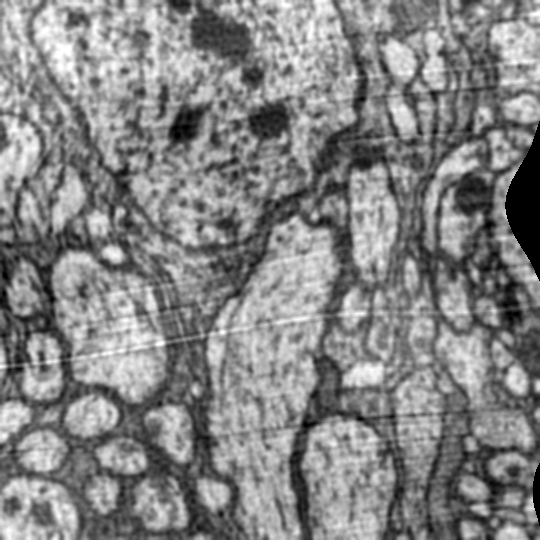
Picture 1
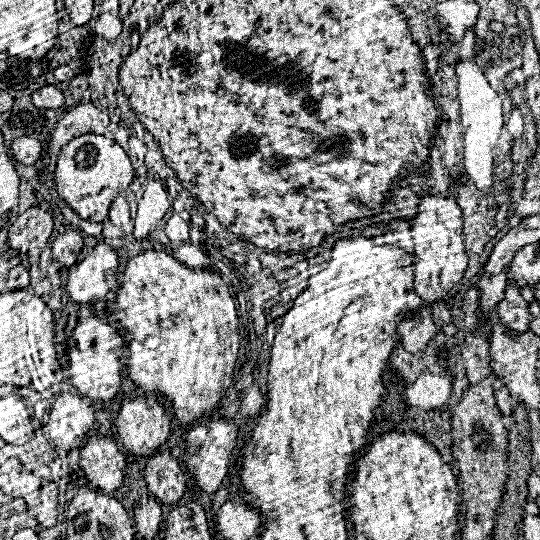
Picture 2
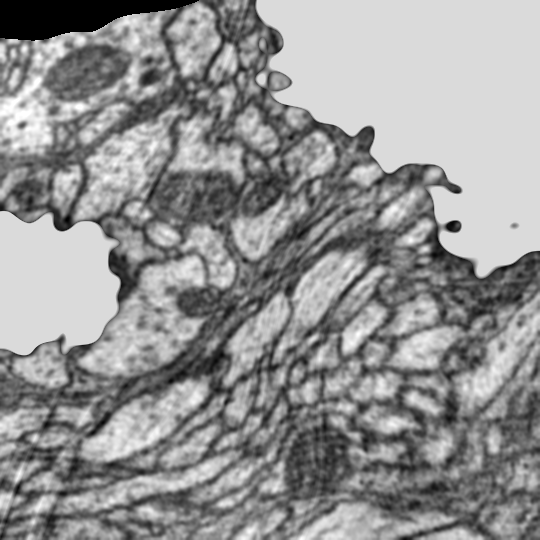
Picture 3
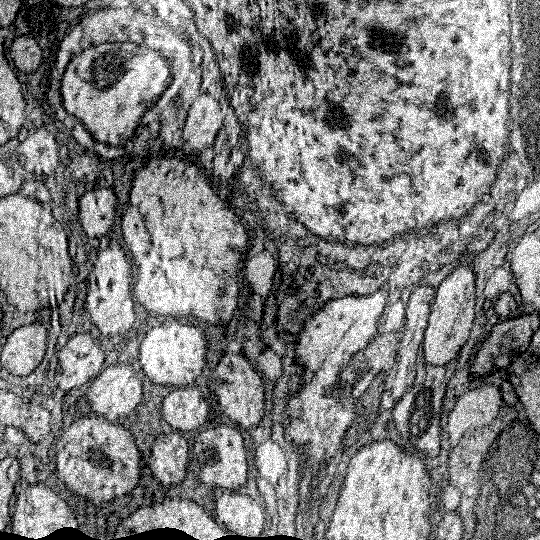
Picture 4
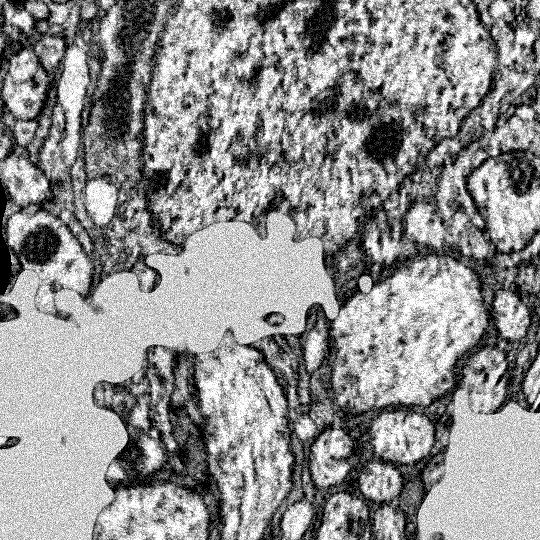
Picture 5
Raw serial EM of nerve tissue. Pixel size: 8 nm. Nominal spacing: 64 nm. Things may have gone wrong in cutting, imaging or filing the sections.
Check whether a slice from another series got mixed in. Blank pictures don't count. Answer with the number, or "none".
3

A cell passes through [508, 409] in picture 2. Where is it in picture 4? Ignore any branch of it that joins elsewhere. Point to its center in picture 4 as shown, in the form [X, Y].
[508, 393]

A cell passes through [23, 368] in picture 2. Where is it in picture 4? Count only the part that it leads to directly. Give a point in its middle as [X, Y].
[29, 250]

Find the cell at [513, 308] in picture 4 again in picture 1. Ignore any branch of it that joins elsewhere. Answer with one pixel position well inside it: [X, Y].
[412, 278]

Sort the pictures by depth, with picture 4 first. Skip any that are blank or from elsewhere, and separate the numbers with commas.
4, 5, 1, 2

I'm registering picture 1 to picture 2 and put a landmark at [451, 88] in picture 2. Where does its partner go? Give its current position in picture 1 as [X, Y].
[367, 48]

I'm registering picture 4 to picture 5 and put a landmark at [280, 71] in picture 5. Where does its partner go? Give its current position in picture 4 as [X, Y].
[346, 37]

